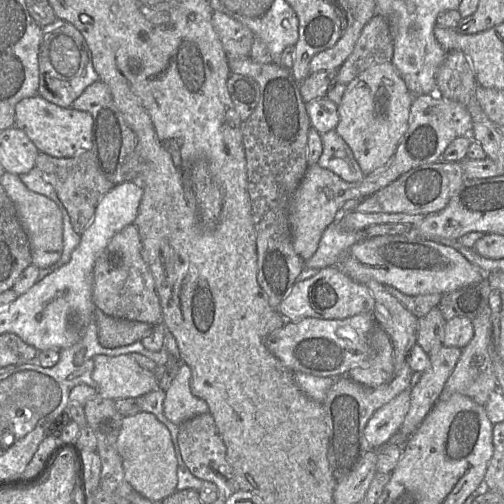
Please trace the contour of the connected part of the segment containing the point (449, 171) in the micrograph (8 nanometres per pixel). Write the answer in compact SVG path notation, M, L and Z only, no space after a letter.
M440 160L423 164L410 169L386 187L365 197L355 211L431 215L444 209L466 180L460 162Z

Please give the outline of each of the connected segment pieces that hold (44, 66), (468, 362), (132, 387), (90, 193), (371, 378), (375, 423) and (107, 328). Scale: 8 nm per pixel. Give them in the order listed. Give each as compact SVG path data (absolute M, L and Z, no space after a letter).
M58 18L53 23L42 27L38 63L38 95L63 108L72 107L73 102L84 90L99 80L84 37L74 25Z
M487 305L472 319L474 336L472 340L462 349L461 356L449 376L439 400L447 400L458 393L471 398L477 404L485 406L489 401L490 394L498 390L492 360L490 357L490 344L492 338L491 309Z
M131 354L120 356L95 356L92 378L97 384L98 394L113 401L143 396L156 389L158 384L155 374L142 368L131 358Z
M90 151L73 157L53 157L40 152L36 158L36 168L54 188L67 210L73 230L81 235L91 223L98 203L114 184L101 174Z
M376 325L370 333L371 360L366 368L356 367L345 376L369 388L389 383L394 376L393 346L386 331Z
M410 389L405 390L372 415L364 430L370 450L378 450L399 434L410 399Z
M99 309L94 310L94 319L99 343L105 348L122 347L141 341L153 330L153 325L149 323L111 317Z

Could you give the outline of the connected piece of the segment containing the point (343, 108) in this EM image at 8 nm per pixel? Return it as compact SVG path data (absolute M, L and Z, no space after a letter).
M392 62L374 65L349 84L337 105L339 122L335 131L351 148L365 176L386 165L408 129L413 96Z

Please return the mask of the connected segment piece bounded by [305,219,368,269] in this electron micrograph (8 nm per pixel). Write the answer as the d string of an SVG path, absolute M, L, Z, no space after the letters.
M337 219L325 229L317 250L311 258L305 261L305 267L322 269L335 266L352 245L365 238L368 238L365 232L346 230Z

